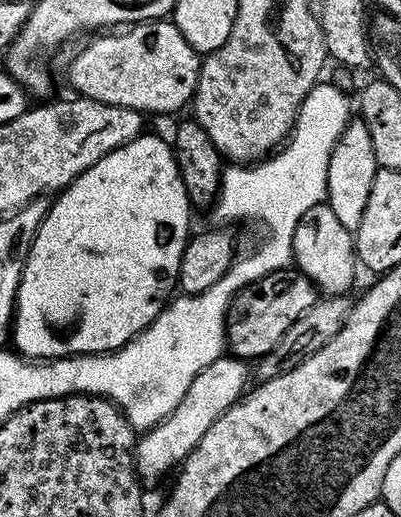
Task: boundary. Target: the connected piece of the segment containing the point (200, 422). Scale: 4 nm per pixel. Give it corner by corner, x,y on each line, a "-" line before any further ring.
223,355
215,359
187,387
187,395
175,407
172,415
160,421
154,429
148,430
145,437
136,442
135,445
135,464
137,467
138,478
142,482
157,481
169,468
172,470
178,463
184,461
186,455
197,446
199,439
207,435
207,427
223,415
235,402
241,400
246,392
245,376
251,373
250,366
242,361
240,357

